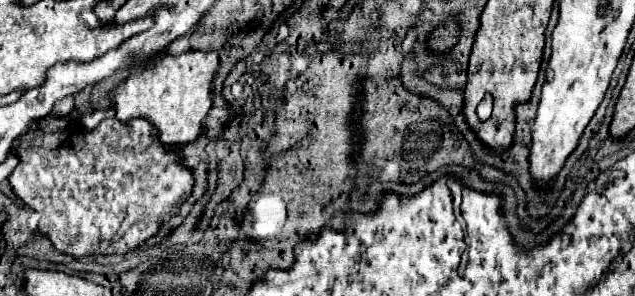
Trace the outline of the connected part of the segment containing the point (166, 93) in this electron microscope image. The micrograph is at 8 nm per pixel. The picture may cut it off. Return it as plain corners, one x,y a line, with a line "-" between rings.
183,52
179,56
163,56
139,74
129,76
111,92
115,118
123,124
145,118
155,126
157,140
165,146
193,142
201,134
203,120
211,108
211,80
219,64
217,52

